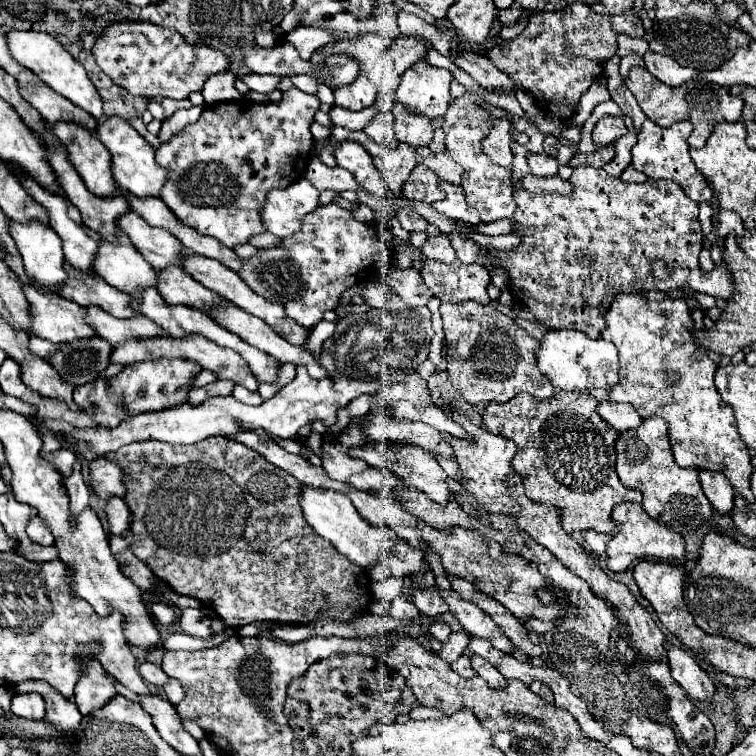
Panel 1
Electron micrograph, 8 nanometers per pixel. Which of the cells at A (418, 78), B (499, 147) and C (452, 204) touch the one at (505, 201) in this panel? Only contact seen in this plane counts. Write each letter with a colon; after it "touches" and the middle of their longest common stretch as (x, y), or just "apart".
A: touches (446, 109)
B: touches (487, 154)
C: touches (470, 204)

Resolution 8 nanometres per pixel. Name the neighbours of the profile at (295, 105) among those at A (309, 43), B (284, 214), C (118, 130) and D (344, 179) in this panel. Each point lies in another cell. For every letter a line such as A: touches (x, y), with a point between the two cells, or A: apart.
A: apart
B: touches (267, 196)
C: touches (165, 169)
D: touches (306, 166)

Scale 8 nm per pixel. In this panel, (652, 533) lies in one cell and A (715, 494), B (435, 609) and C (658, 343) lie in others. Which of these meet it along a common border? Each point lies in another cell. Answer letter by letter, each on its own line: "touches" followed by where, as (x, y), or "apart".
A: apart
B: apart
C: apart

